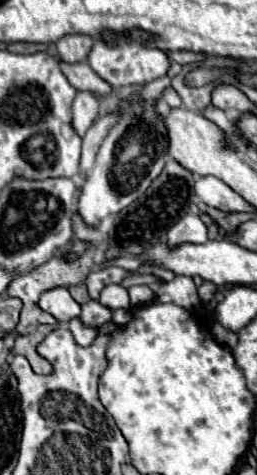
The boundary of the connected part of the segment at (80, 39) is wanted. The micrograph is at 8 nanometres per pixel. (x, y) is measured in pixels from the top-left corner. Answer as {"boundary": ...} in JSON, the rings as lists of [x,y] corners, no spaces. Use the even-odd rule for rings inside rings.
{"boundary":[[[82,34],[64,36],[56,44],[58,60],[68,62],[68,64],[86,62],[88,60],[88,52],[92,50],[92,44],[94,44],[94,40],[90,36],[82,36]]]}

